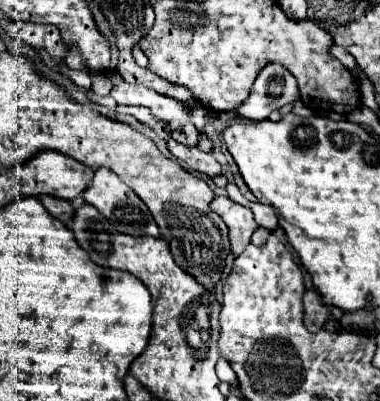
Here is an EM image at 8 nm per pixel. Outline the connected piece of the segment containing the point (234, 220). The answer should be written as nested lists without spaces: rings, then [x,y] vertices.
[[[216,196],[210,208],[214,208],[222,216],[222,220],[226,222],[232,254],[238,256],[250,244],[252,232],[258,228],[256,220],[252,216],[252,210],[236,204],[228,196]]]

